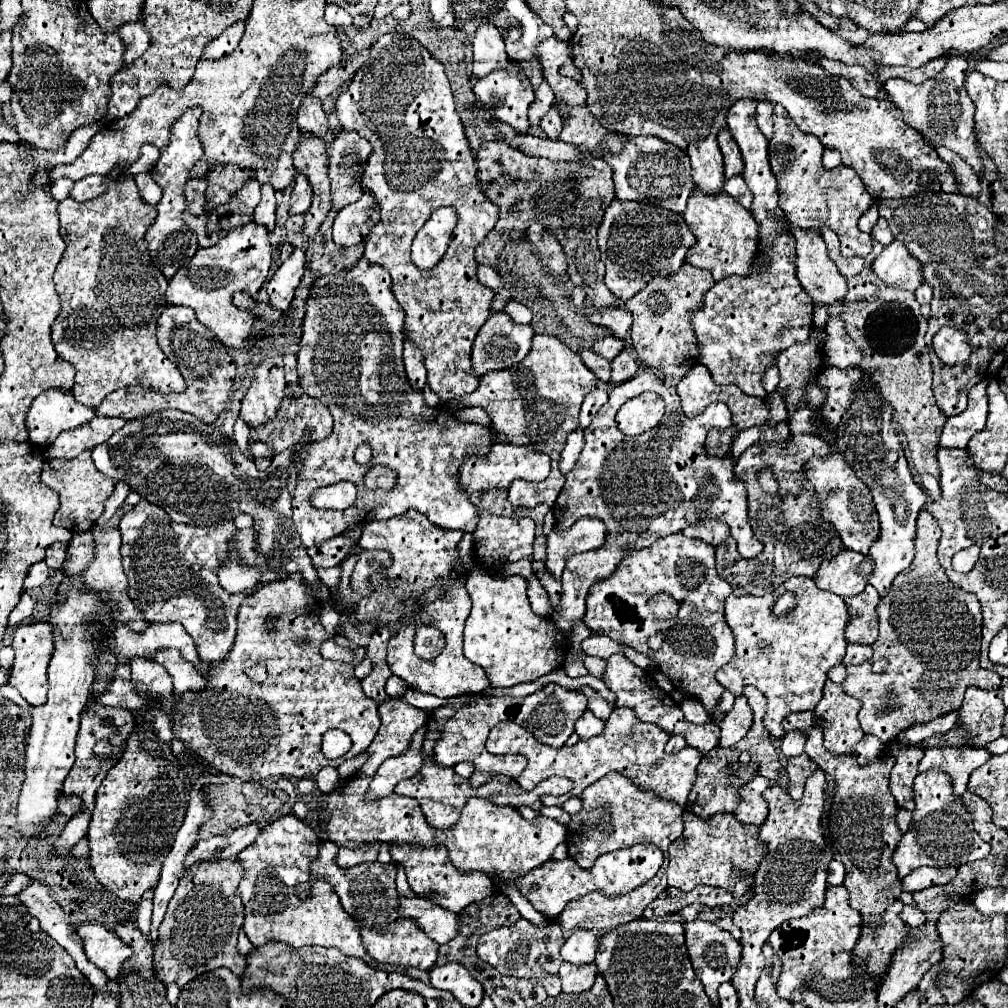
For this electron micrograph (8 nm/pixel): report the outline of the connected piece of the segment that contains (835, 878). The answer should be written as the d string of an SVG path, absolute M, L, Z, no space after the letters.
M836 853L828 865L828 885L842 885L844 881L844 865L840 861L840 855Z

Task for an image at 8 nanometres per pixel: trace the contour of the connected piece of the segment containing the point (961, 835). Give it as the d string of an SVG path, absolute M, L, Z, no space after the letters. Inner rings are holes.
M932 767L930 771L918 773L914 779L914 801L916 809L912 811L912 823L908 833L902 837L896 853L892 855L898 875L906 877L910 871L928 865L928 867L960 867L978 859L986 859L990 845L980 839L972 827L972 813L966 809L964 801L954 795L952 779L946 771Z

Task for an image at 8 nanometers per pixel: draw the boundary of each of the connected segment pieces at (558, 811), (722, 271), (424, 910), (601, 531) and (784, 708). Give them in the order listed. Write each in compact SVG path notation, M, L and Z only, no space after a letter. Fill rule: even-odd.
M546 807L544 811L542 811L542 815L544 817L550 817L550 819L556 819L558 823L562 823L562 825L568 825L570 823L570 813L566 813L562 807Z
M694 189L684 211L684 219L696 235L696 245L688 251L686 263L710 271L716 281L728 275L752 273L756 253L760 247L760 225L756 223L754 215L748 209L744 209L738 201L728 197L728 193L722 191L716 197L704 197L704 193L696 193Z
M400 899L402 917L416 919L422 925L424 933L436 943L448 943L458 933L458 917L452 911L442 909L440 905L428 899Z
M582 517L570 529L554 525L554 529L546 537L548 553L546 571L560 579L566 559L582 551L598 549L604 543L604 535L606 535L604 525L600 525L600 521L594 517Z
M792 575L772 595L730 595L726 599L726 623L736 639L736 653L732 661L718 669L716 679L724 689L736 693L736 703L720 721L720 747L738 743L752 725L752 709L744 695L744 687L754 685L768 697L768 711L764 725L772 737L784 737L782 719L794 711L814 711L822 697L826 671L838 665L846 653L844 629L850 621L848 607L842 597L822 591L810 577ZM784 593L796 593L796 607L786 617L772 613L774 601Z

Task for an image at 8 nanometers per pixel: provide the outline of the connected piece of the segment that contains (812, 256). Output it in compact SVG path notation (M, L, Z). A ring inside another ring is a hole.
M786 221L786 231L796 239L796 275L800 279L800 285L814 299L814 303L830 305L834 301L842 301L846 291L848 291L846 279L840 275L836 263L832 263L832 259L828 257L828 247L826 247L822 235L816 233L814 229L796 231L796 227L790 221Z

